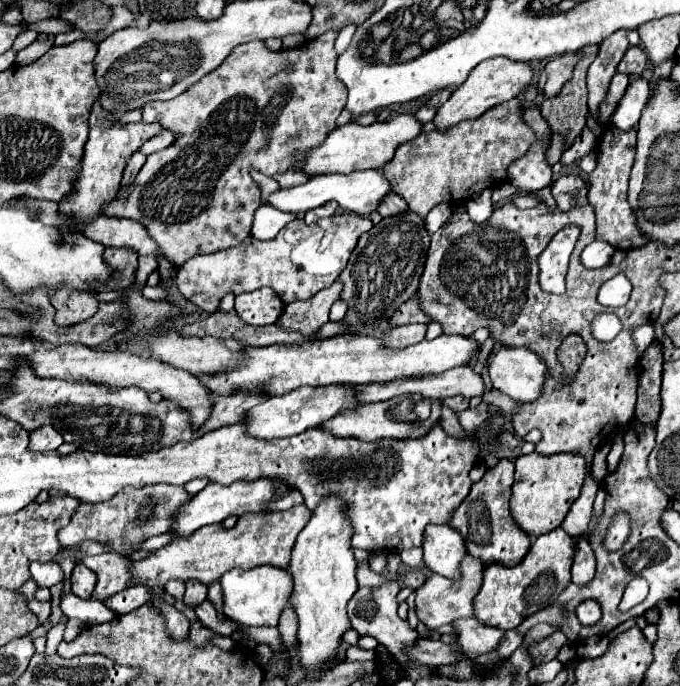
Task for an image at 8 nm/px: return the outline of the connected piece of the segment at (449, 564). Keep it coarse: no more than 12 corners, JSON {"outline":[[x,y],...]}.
{"outline":[[447,525],[425,527],[423,561],[455,579],[465,543]]}

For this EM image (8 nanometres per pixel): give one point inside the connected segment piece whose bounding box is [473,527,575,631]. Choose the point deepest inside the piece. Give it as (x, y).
(508, 594)

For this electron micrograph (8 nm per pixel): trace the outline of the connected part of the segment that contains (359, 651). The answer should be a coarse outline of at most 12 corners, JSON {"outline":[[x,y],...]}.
{"outline":[[350,646],[346,659],[350,661],[370,661],[375,650],[365,650]]}

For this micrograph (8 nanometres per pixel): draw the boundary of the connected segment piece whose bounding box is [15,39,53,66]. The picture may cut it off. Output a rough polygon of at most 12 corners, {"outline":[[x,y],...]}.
{"outline":[[38,40],[17,54],[15,65],[31,64],[51,47],[52,40]]}

